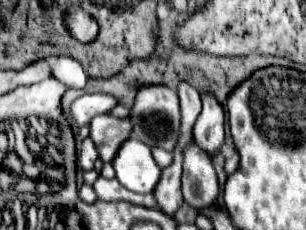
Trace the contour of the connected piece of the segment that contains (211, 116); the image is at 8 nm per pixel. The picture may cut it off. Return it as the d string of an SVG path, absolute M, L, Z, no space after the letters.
M203 96L203 112L195 122L193 138L195 138L195 144L211 158L219 154L223 146L223 136L225 136L223 120L225 120L223 106L217 104L213 96Z

